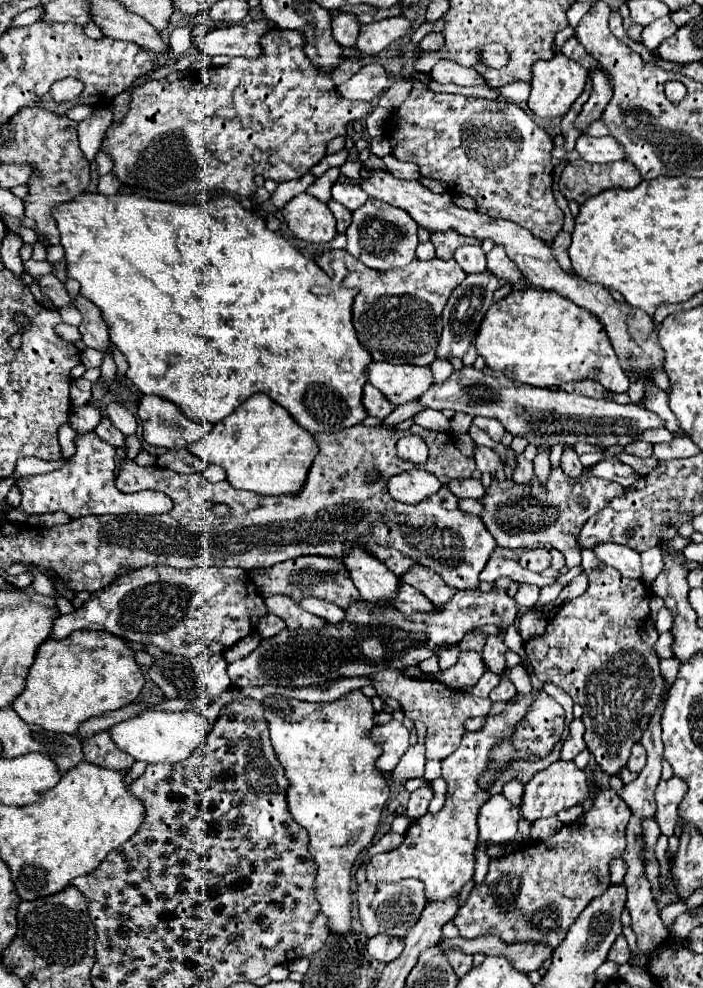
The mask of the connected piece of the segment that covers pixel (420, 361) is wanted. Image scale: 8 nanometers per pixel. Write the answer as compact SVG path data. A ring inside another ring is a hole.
M327 251L317 255L317 265L325 273L333 273L331 261L341 259L349 271L343 285L357 287L357 299L353 303L353 325L361 345L371 353L373 361L385 363L409 363L409 365L431 365L437 359L439 343L439 317L451 289L463 281L465 271L449 259L415 259L403 269L375 271L367 269L361 261L355 261L347 251Z

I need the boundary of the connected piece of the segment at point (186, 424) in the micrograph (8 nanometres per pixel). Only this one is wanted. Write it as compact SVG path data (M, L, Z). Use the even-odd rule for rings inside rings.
M141 395L139 419L143 425L143 439L153 447L165 449L187 449L211 431L211 425L183 417L177 405L161 397Z

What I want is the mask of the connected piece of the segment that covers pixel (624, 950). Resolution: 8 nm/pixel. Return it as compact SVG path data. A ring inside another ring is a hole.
M619 935L619 937L615 939L615 943L613 943L607 959L611 959L611 961L617 963L617 965L627 963L627 959L629 959L629 947L627 947L627 941L625 941L623 935Z

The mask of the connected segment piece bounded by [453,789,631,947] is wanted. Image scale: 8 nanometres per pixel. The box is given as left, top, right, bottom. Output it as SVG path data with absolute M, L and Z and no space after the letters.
M601 789L595 797L595 803L585 811L575 823L563 825L563 829L543 841L527 841L525 847L515 849L513 853L493 859L489 863L489 873L483 883L475 885L469 899L459 907L453 923L465 939L475 939L479 935L497 935L503 941L523 943L523 941L547 941L547 945L557 947L567 929L579 917L579 913L595 899L599 893L605 893L611 885L609 863L625 851L625 827L631 817L629 807L613 789Z

